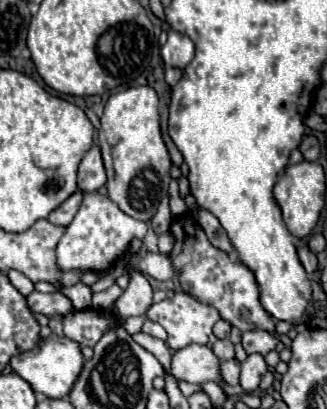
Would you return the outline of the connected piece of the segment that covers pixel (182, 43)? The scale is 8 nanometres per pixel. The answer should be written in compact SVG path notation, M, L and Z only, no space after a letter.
M168 31L168 41L162 47L162 59L168 67L184 69L194 57L194 43L188 35L178 31Z

